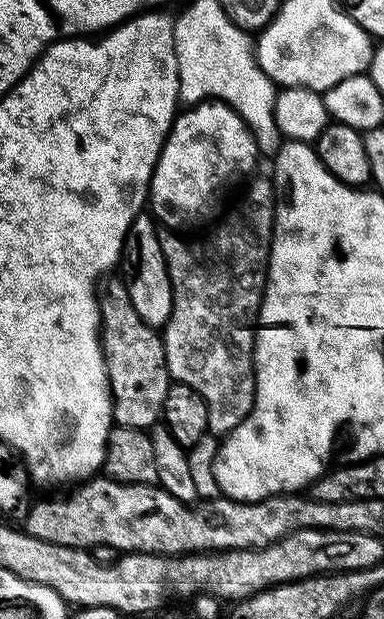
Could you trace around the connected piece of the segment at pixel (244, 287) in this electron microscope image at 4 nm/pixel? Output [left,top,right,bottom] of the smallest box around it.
[161,180,276,438]

